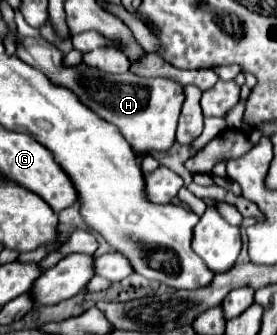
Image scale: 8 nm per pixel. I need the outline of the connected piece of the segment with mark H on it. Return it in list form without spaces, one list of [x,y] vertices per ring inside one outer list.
[[[24,37],[16,45],[18,57],[42,71],[52,83],[62,85],[78,95],[78,99],[92,109],[98,117],[114,123],[124,139],[140,153],[150,151],[166,151],[174,143],[178,115],[184,103],[184,87],[174,79],[164,77],[138,77],[132,73],[122,75],[104,75],[104,71],[96,71],[86,63],[76,67],[66,67],[62,63],[62,53],[38,37]]]

